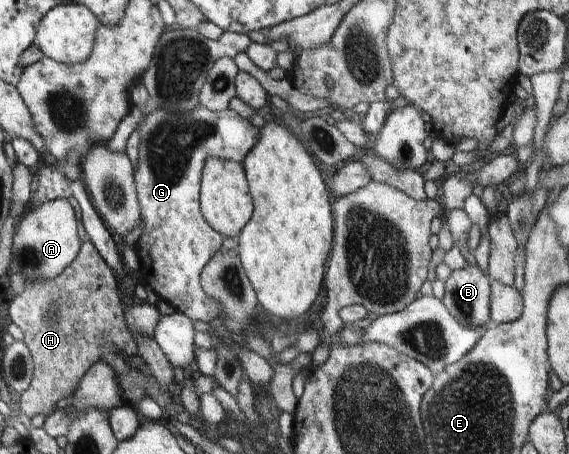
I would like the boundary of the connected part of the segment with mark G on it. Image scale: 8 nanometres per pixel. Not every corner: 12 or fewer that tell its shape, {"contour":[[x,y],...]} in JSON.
{"contour":[[231,108],[139,125],[144,284],[193,322],[220,316],[200,276],[224,238],[200,211],[211,157],[259,128]]}

